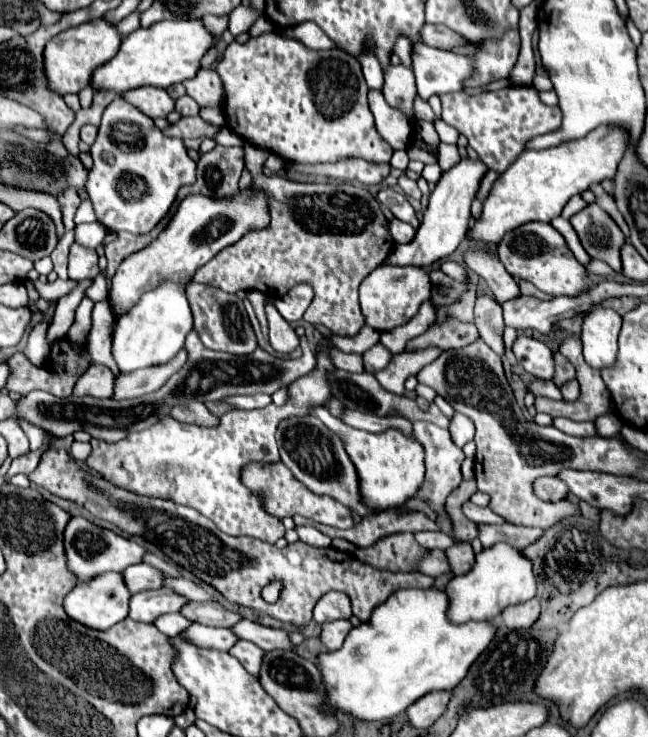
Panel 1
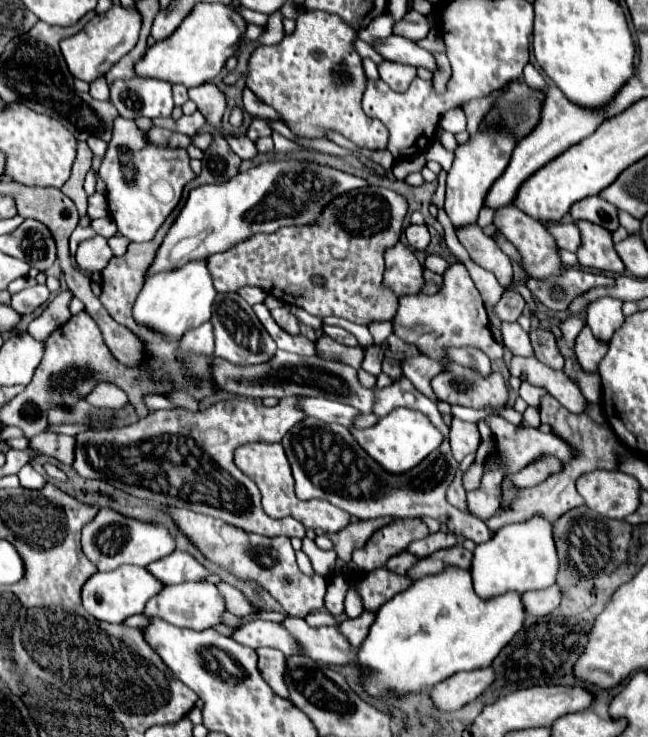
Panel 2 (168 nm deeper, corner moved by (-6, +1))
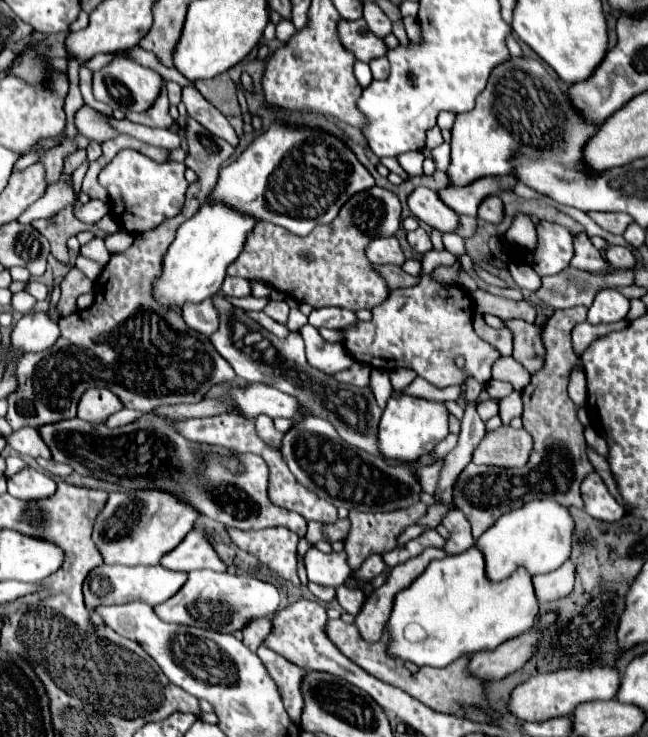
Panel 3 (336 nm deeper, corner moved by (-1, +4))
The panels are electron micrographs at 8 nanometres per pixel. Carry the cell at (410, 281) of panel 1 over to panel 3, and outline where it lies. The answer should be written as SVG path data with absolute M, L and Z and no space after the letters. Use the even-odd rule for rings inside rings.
M396 237L372 239L372 243L366 247L366 257L370 259L370 263L378 263L378 265L384 265L384 263L400 265L406 261Z

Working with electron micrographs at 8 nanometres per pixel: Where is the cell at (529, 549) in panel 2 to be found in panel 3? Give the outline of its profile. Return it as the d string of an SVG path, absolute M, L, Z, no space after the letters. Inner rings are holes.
M552 499L530 501L518 511L510 511L486 531L476 545L482 549L486 559L486 575L488 579L506 579L520 565L530 571L530 575L550 573L558 569L564 561L568 561L572 551L572 535L574 535L574 519L568 507L554 503Z

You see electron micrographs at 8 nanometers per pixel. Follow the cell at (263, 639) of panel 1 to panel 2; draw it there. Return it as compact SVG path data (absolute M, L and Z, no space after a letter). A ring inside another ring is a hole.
M287 616L283 620L283 626L299 642L303 656L309 656L321 664L355 662L355 654L347 638L343 638L335 626L311 628L303 618L293 616Z

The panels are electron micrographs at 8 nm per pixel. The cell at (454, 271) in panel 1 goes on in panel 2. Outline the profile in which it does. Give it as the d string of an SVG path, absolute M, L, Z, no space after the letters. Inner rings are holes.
M427 256L427 260L425 260L425 268L433 270L433 272L437 272L437 274L443 274L449 266L451 266L451 264L449 264L445 258L441 258L441 256Z

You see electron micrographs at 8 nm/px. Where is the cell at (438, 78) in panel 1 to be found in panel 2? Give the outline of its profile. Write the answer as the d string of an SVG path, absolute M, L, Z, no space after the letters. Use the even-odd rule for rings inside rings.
M391 36L391 38L385 38L381 42L375 42L373 46L383 58L391 60L391 62L401 62L401 64L411 64L415 68L425 68L429 70L431 74L435 74L439 70L437 62L435 62L435 56L421 48L417 42L411 42L403 36Z

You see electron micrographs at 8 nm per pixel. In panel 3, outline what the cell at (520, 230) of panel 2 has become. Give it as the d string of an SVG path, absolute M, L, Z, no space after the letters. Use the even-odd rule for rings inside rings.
M488 195L478 207L478 219L484 219L488 223L500 223L502 215L504 215L502 201L496 195Z

